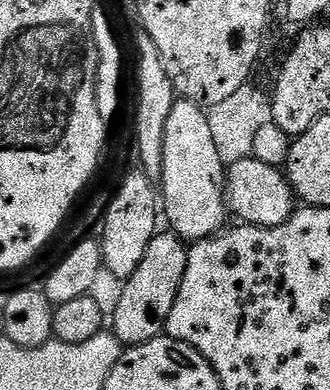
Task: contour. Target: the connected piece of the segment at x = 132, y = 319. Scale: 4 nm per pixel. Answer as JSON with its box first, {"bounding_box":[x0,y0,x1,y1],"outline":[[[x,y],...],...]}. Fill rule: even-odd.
{"bounding_box":[110,229,189,348],"outline":[[[168,229],[161,230],[150,241],[146,257],[142,257],[138,269],[134,269],[132,276],[123,280],[121,287],[124,288],[116,299],[116,308],[110,311],[110,331],[125,348],[137,347],[165,334],[170,309],[174,309],[182,277],[186,277],[188,248],[189,244],[179,235],[173,235]]]}

